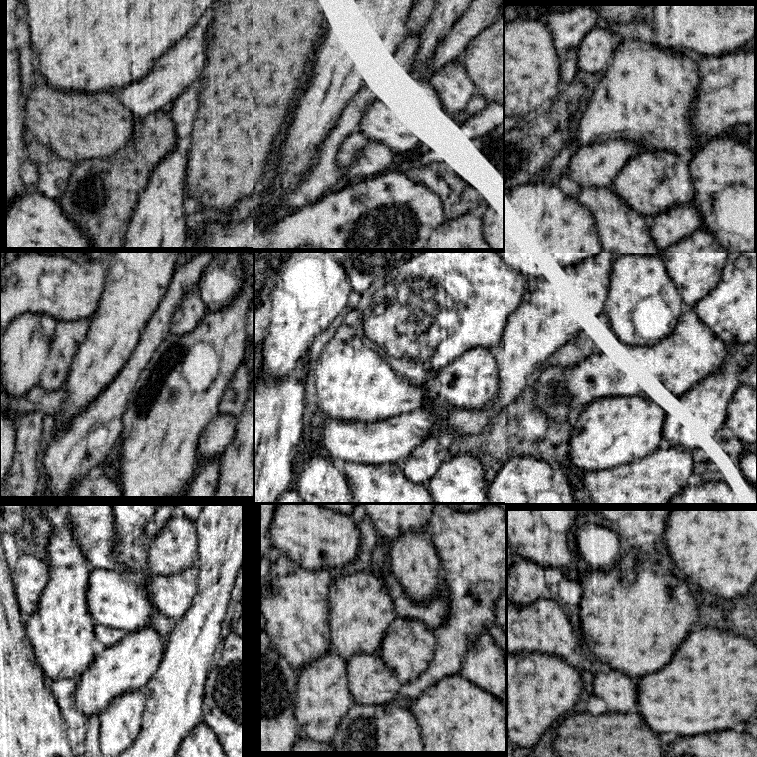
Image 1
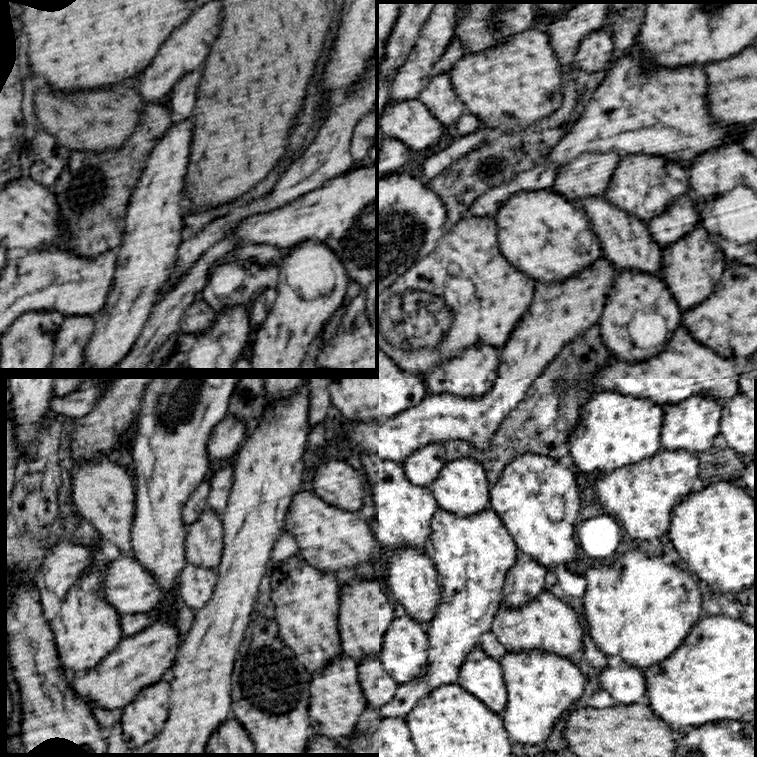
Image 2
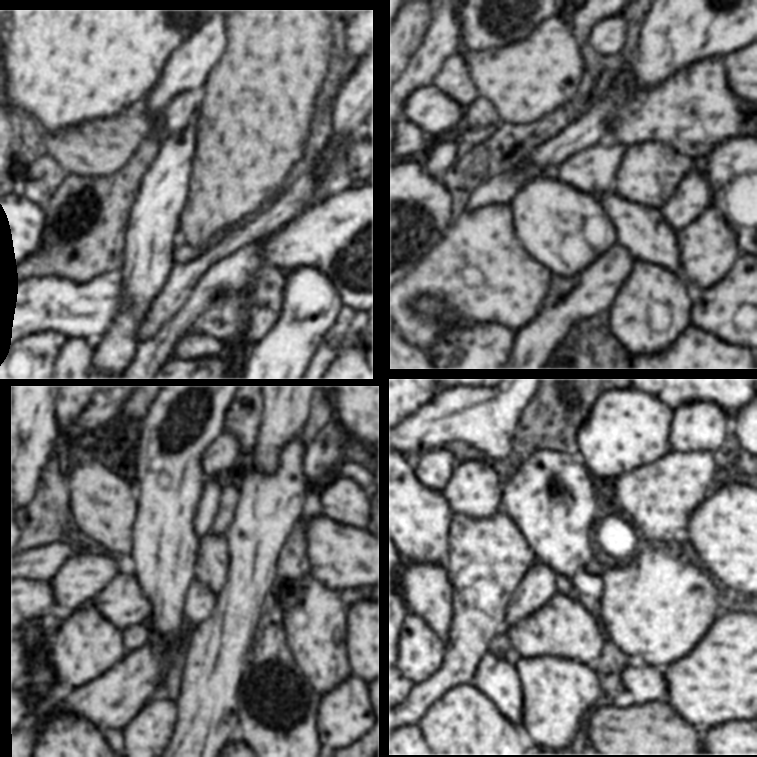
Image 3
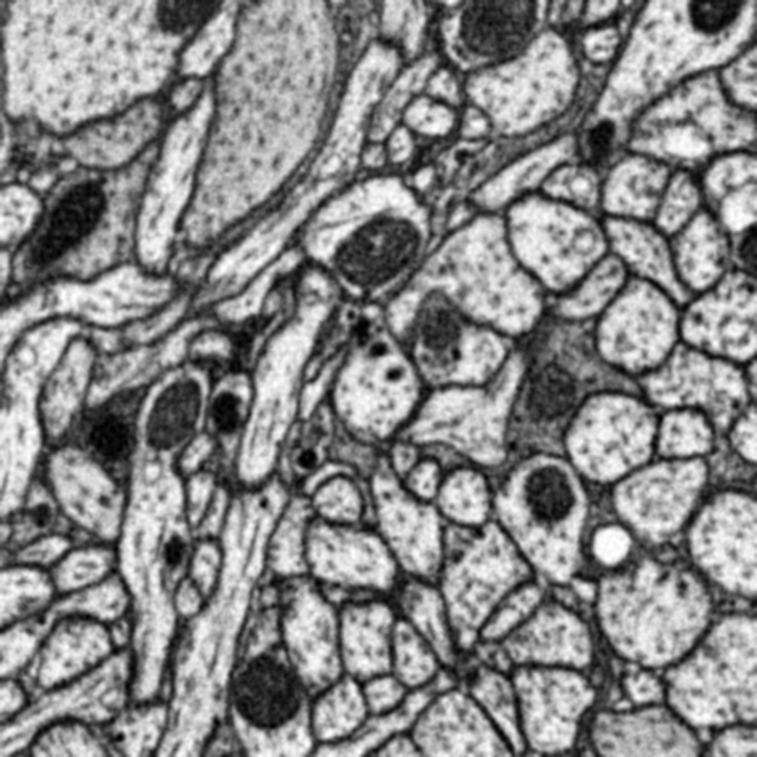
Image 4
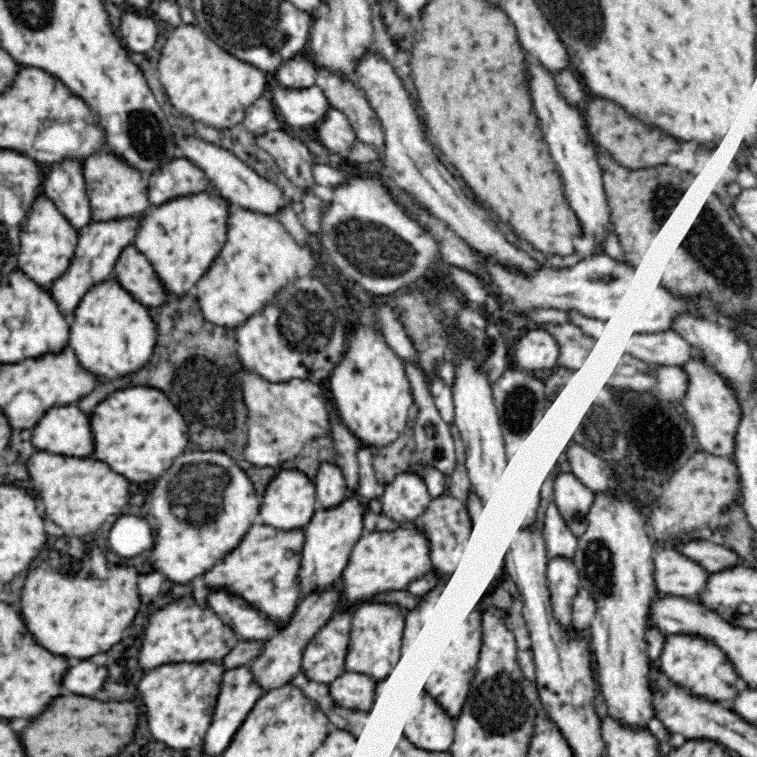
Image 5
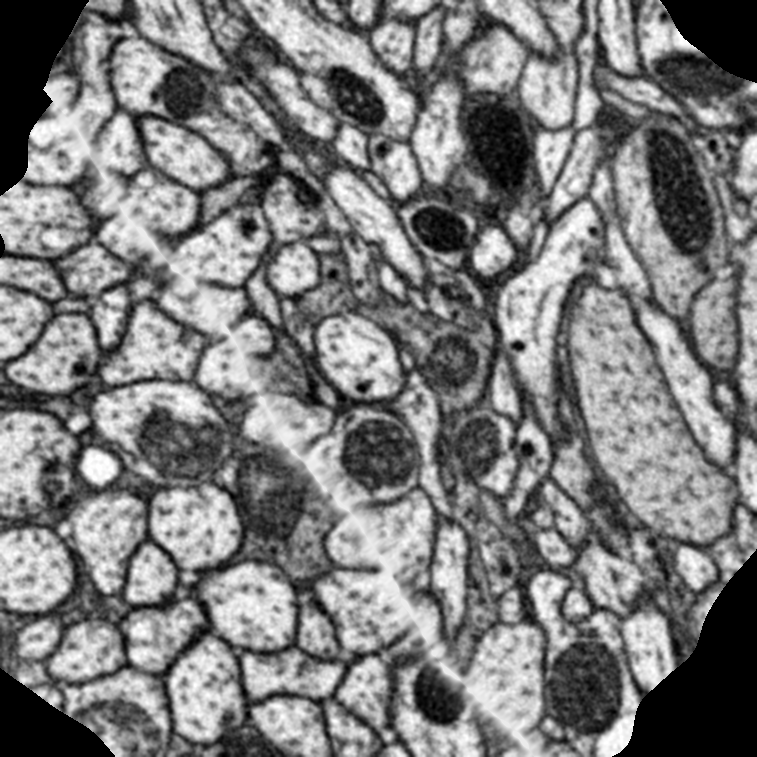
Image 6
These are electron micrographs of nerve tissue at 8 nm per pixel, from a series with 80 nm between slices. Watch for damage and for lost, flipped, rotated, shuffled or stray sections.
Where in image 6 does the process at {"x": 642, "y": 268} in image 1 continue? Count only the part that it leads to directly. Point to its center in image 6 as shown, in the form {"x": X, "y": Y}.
{"x": 253, "y": 605}

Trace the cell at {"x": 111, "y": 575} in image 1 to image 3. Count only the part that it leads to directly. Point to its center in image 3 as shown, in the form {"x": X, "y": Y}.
{"x": 123, "y": 603}

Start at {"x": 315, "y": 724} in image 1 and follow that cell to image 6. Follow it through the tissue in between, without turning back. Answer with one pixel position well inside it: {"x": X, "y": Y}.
{"x": 119, "y": 149}

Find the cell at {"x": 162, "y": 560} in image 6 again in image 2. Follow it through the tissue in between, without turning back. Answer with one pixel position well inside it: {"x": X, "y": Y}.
{"x": 692, "y": 425}

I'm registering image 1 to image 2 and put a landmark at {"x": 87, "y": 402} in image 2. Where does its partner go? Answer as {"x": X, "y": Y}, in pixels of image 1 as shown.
{"x": 71, "y": 406}

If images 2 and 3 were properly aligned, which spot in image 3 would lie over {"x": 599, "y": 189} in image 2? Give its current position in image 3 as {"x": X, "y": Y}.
{"x": 611, "y": 176}

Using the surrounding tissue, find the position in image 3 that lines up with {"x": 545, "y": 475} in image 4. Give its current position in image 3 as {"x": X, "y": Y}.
{"x": 555, "y": 472}

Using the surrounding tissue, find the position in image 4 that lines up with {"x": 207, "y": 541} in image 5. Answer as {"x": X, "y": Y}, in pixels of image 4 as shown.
{"x": 539, "y": 546}

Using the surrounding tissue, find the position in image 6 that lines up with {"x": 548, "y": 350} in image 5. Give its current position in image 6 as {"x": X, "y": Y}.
{"x": 503, "y": 247}

